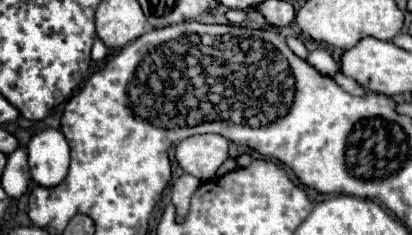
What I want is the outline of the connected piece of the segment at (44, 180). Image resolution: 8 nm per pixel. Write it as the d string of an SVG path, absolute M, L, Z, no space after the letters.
M46 128L28 142L30 176L40 186L56 186L68 174L70 146L60 130Z

